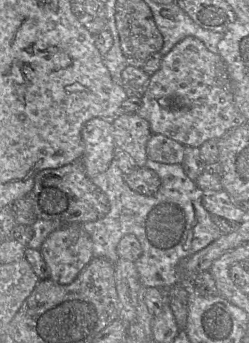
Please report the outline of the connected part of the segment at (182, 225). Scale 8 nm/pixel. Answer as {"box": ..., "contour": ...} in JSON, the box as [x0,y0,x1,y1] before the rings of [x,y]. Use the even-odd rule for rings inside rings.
{"box":[25,158,223,290],"contour":[[[114,158],[106,171],[90,178],[107,196],[109,202],[107,215],[97,221],[86,223],[37,219],[32,225],[33,237],[25,248],[40,249],[53,231],[65,225],[81,224],[91,237],[94,257],[105,258],[116,264],[120,258],[116,247],[123,236],[133,234],[142,247],[142,254],[135,262],[142,286],[167,290],[180,283],[180,262],[207,247],[223,233],[202,204],[205,192],[185,174],[182,164],[164,164],[148,158],[145,166],[155,171],[161,180],[161,185],[155,194],[146,196],[130,189]]]}

